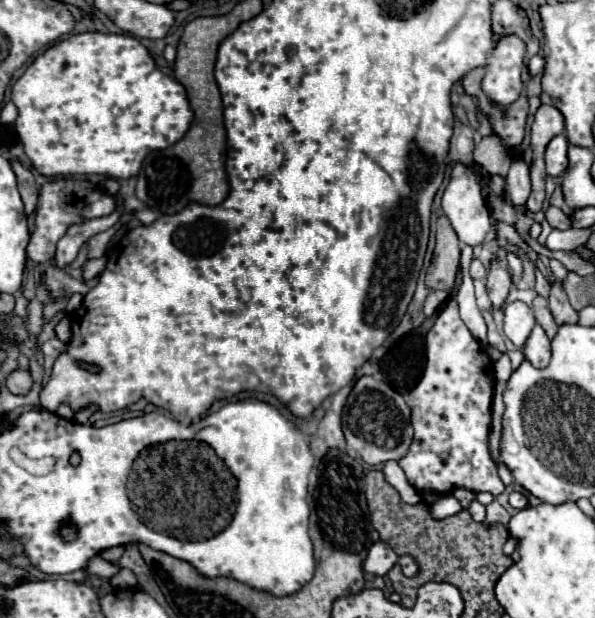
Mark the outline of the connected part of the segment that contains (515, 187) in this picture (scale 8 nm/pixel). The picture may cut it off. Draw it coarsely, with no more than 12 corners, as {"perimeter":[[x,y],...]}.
{"perimeter":[[512,158],[506,184],[512,204],[526,204],[530,166]]}

